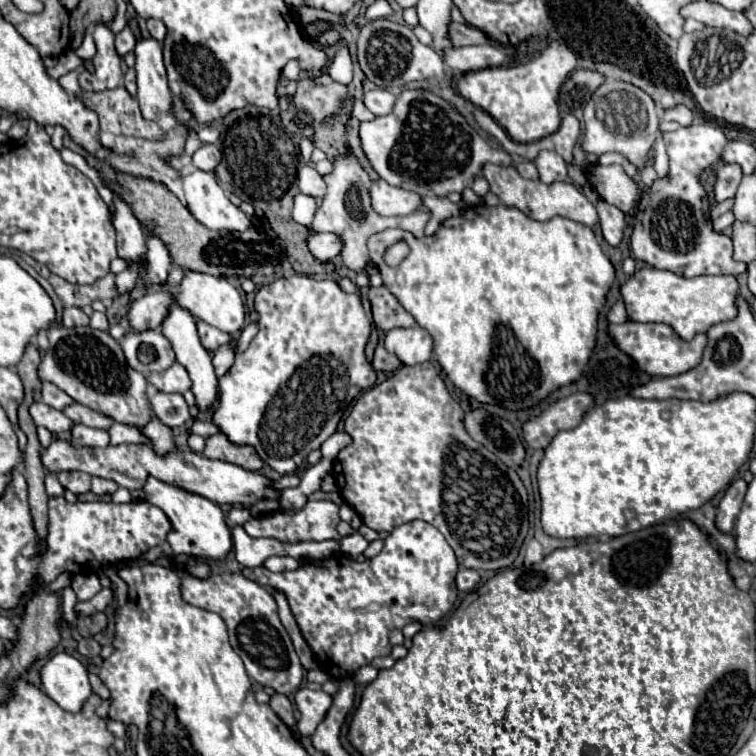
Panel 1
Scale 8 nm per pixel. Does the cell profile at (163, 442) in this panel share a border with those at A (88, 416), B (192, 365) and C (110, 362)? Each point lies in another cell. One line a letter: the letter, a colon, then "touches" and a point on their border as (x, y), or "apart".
A: apart
B: apart
C: touches (146, 423)

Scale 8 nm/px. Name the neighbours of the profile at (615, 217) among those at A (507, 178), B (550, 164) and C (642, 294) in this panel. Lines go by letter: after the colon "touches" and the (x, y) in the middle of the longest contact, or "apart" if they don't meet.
A: touches (597, 214)
B: apart
C: apart

